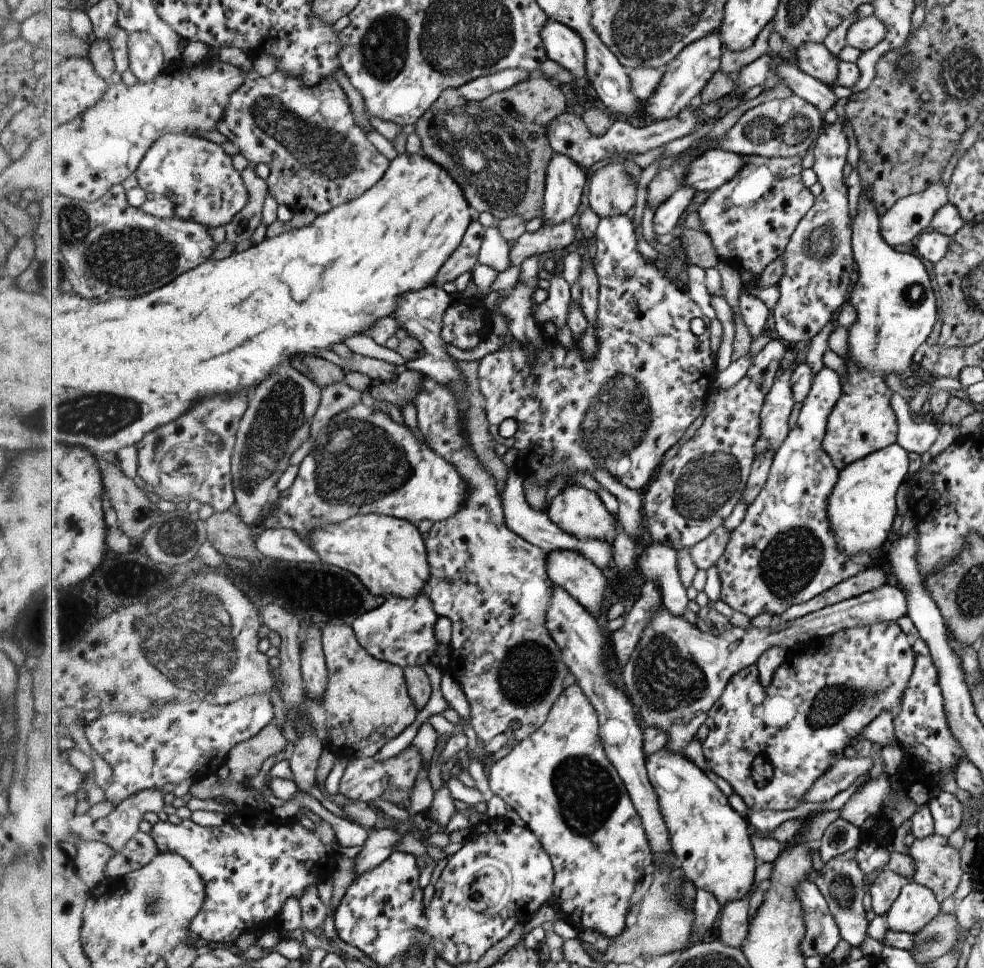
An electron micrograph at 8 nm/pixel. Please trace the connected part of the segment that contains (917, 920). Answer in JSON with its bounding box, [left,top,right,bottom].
[884,880,940,934]

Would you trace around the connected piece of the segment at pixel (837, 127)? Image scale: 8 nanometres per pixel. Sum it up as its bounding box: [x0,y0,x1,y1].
[773,116,854,347]

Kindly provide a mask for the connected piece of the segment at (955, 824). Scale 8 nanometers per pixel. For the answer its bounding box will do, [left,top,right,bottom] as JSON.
[928,790,964,837]

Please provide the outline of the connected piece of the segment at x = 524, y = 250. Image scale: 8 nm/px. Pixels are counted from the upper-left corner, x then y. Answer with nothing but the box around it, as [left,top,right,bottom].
[512,221,578,266]

